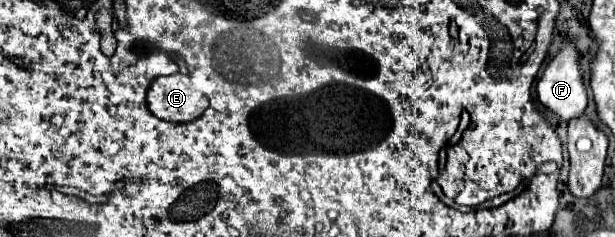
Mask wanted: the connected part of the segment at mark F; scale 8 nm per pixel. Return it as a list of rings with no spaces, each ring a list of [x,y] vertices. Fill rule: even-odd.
[[[564,42],[562,50],[556,54],[556,58],[546,66],[542,78],[538,80],[536,92],[538,92],[540,104],[544,108],[548,108],[552,114],[556,114],[566,124],[574,118],[580,118],[580,114],[584,114],[588,98],[586,98],[586,88],[582,84],[582,72],[578,66],[578,50],[572,42]]]

